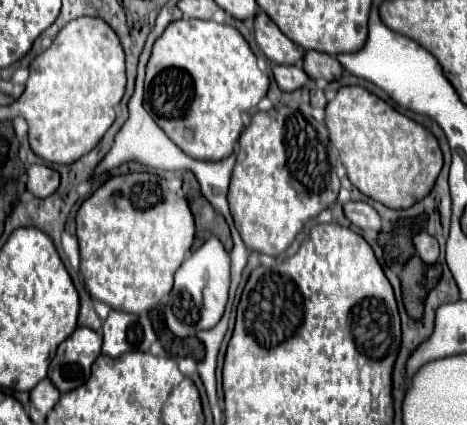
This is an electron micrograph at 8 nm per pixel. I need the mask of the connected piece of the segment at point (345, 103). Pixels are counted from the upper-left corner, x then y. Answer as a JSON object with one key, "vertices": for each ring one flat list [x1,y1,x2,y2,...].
{"vertices":[[343,87,327,105,327,127,349,181,391,209,407,209,429,195,443,167,435,135,363,87]]}

